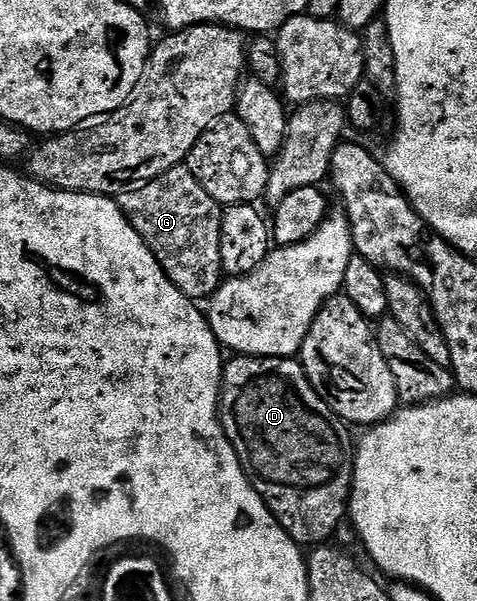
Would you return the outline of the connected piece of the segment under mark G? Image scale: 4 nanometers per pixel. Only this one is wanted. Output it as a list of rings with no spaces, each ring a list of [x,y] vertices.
[[[186,166],[173,167],[155,179],[146,183],[137,184],[117,196],[118,208],[126,215],[126,220],[140,233],[140,237],[152,249],[156,261],[164,269],[164,273],[189,299],[205,300],[218,290],[224,279],[222,258],[220,257],[220,237],[222,236],[223,204],[218,203],[210,196],[208,189],[192,177]]]

